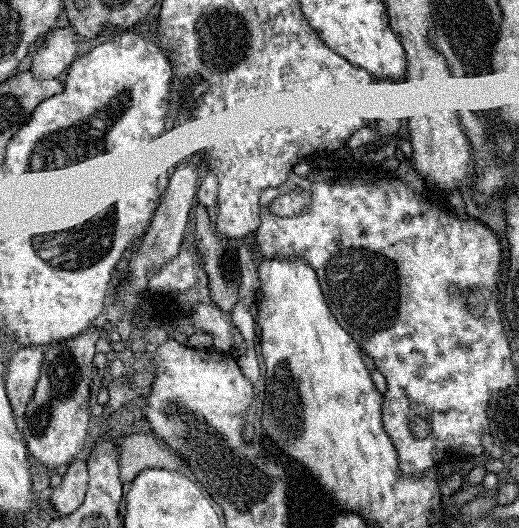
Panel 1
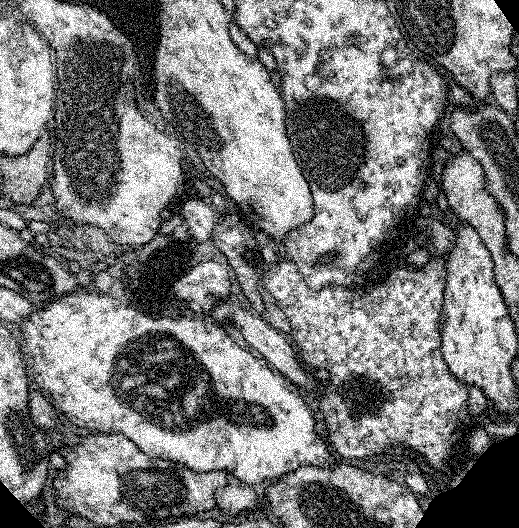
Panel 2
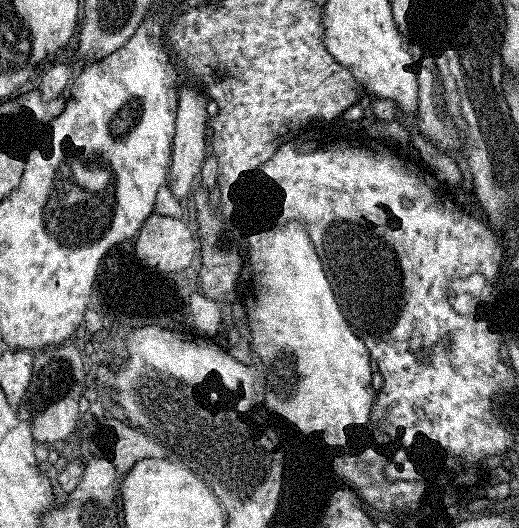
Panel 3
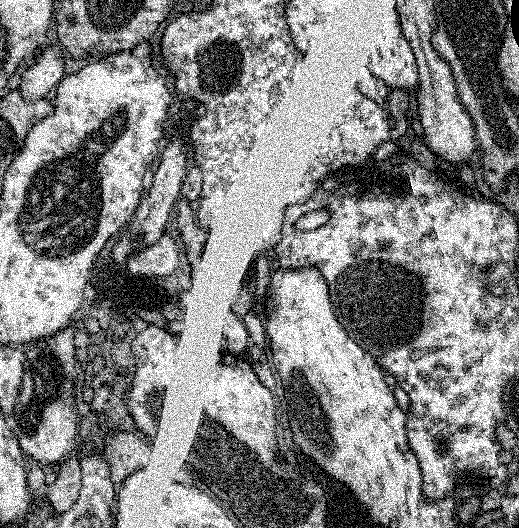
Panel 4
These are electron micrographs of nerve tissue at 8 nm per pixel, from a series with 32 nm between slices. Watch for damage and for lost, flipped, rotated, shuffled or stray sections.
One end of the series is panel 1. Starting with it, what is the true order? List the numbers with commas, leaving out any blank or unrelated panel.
1, 4, 2, 3

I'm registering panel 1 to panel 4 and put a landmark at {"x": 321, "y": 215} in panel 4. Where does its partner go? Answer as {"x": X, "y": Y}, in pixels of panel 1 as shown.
{"x": 296, "y": 200}

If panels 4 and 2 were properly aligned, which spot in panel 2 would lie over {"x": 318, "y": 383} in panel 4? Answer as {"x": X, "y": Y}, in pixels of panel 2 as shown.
{"x": 221, "y": 122}

